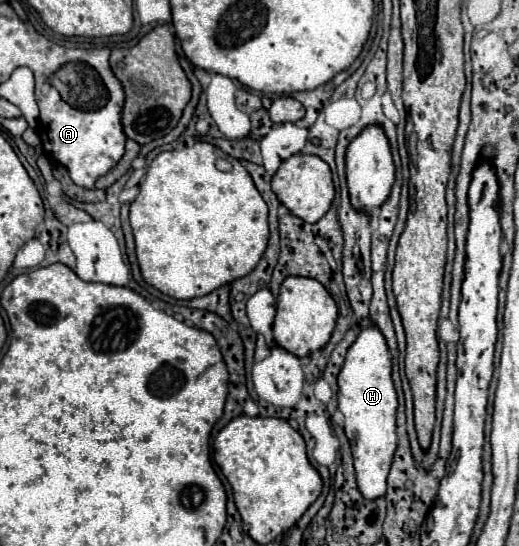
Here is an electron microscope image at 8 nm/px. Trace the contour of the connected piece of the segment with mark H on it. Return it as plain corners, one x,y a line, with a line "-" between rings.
369,326
363,330
345,356
345,364
339,372
339,410
345,416
343,430
351,442
351,452
355,460
357,486
363,498
381,498
387,490
387,474
397,448
395,432
395,412
397,394
391,380
391,354
383,334

